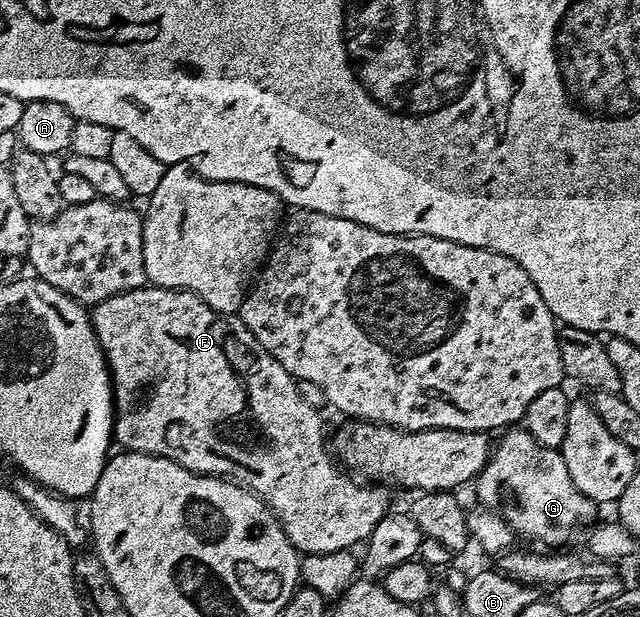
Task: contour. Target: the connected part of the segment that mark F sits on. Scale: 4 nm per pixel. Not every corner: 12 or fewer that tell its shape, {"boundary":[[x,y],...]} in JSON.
{"boundary":[[195,293],[93,306],[123,450],[237,481],[302,555],[391,512]]}

